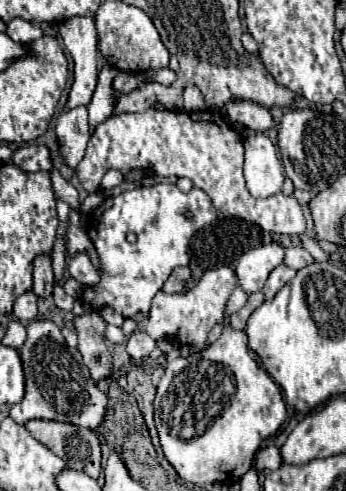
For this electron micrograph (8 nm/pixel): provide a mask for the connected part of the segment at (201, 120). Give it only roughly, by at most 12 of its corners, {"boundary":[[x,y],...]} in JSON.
{"boundary":[[148,108],[100,122],[76,174],[186,176],[224,216],[302,234],[298,200],[246,188],[220,112]]}

